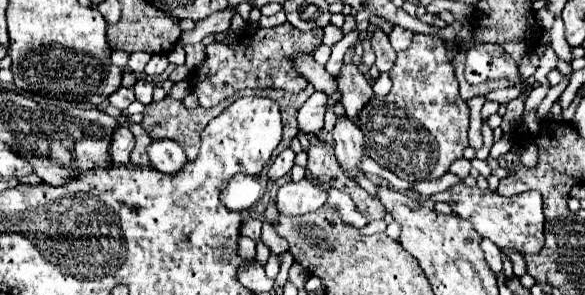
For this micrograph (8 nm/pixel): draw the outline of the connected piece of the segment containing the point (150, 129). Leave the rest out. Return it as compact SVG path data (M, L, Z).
M235 96L229 97L212 108L202 109L202 107L198 107L198 109L190 111L180 101L166 97L160 103L150 103L150 105L144 107L144 119L142 119L140 125L144 127L144 131L152 139L172 139L172 141L176 141L184 149L188 161L194 161L198 157L198 149L200 149L200 131L208 125L210 119L219 115L235 98Z

